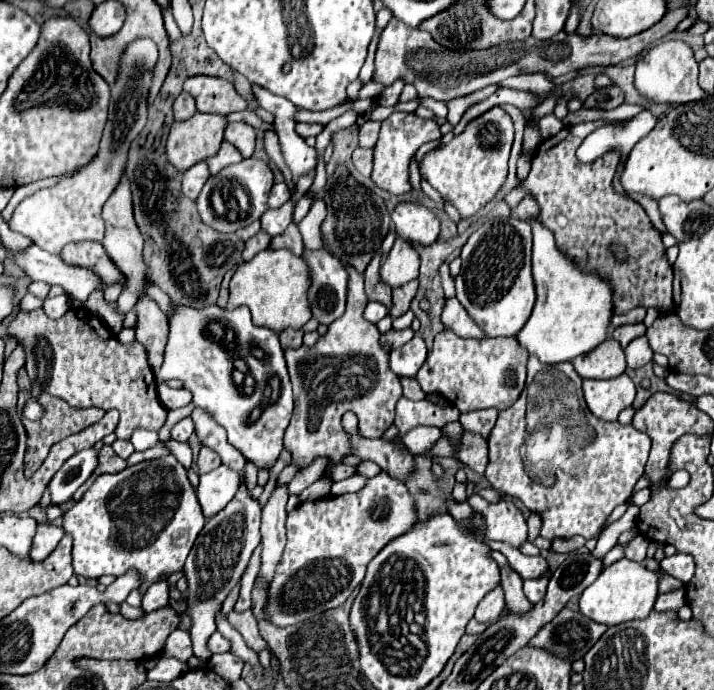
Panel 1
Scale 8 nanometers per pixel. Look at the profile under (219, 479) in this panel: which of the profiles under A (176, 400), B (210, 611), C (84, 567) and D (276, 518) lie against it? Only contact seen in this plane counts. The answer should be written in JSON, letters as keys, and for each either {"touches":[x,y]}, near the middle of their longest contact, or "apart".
{"A":"apart","B":{"touches":[228,501]},"C":{"touches":[199,505]},"D":"apart"}

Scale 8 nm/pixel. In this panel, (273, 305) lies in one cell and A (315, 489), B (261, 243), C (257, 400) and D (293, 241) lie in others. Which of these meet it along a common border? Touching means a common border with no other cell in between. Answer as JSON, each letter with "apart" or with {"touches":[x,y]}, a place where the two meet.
{"A":"apart","B":{"touches":[255,256]},"C":{"touches":[251,318]},"D":{"touches":[286,250]}}

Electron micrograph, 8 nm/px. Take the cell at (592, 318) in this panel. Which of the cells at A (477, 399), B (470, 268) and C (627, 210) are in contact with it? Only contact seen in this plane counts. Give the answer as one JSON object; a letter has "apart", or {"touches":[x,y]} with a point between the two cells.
{"A":{"touches":[522,346]},"B":{"touches":[531,268]},"C":{"touches":[563,252]}}

